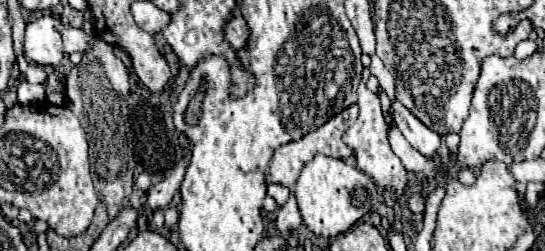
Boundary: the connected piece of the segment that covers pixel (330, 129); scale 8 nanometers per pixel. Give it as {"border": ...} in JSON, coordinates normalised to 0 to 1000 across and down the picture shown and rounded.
{"border":[[[642,418],[639,434],[631,434],[628,450],[620,450],[613,474],[606,474],[602,490],[594,490],[591,506],[583,506],[580,522],[569,522],[561,530],[554,554],[547,562],[532,562],[517,586],[510,586],[503,602],[503,625],[495,633],[495,657],[492,657],[492,681],[488,681],[488,729],[510,729],[510,737],[525,737],[528,753],[539,753],[543,721],[547,721],[547,697],[554,681],[554,665],[583,610],[591,618],[602,618],[602,625],[617,625],[617,633],[635,633],[642,625],[642,594],[635,594],[635,578],[628,570],[628,530],[657,474],[657,418]]]}

